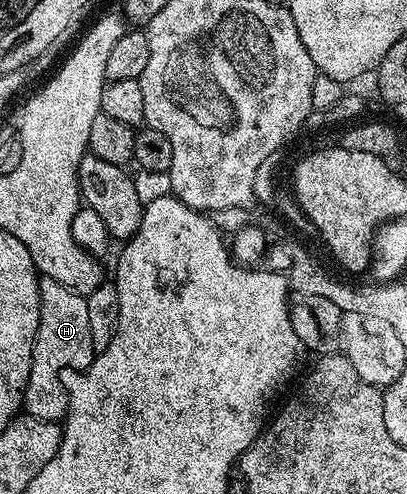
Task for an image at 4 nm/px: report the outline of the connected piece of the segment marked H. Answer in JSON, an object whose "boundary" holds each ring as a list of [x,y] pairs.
{"boundary":[[[39,278],[39,326],[27,386],[23,388],[22,408],[26,416],[56,423],[67,416],[65,375],[88,369],[96,350],[89,335],[89,307],[84,294],[61,287],[57,279]]]}

